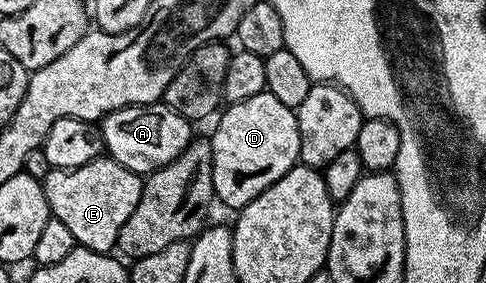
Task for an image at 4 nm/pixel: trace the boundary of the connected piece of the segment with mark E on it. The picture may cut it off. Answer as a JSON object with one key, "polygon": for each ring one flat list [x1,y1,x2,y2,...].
{"polygon":[[102,156,74,170,50,169,43,185,50,215,63,220,74,243,107,254,116,247,119,232,123,224,127,224,127,216,131,216,135,204,139,204,143,178,123,168,123,164,114,158]]}

